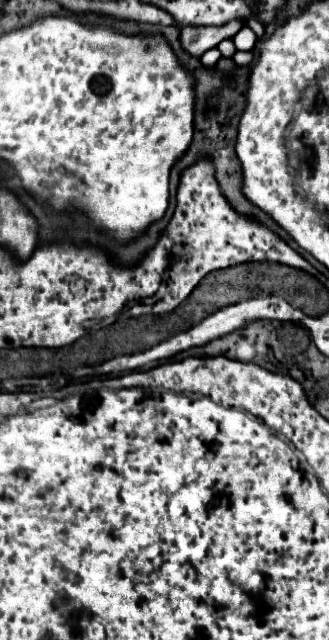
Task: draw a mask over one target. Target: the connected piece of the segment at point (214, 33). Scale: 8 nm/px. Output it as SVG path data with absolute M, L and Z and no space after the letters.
M230 22L220 28L182 28L182 50L188 56L200 58L206 50L218 46L224 38L232 38L242 28L242 22Z

